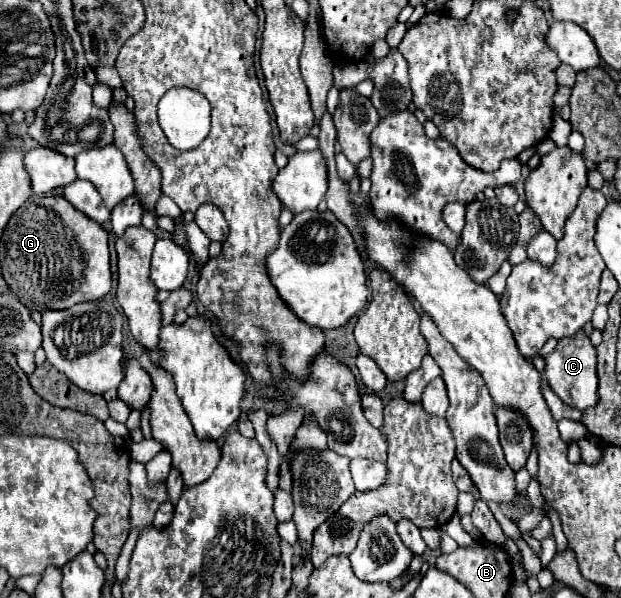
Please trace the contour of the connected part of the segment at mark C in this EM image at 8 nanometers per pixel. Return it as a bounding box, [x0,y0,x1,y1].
[545,331,599,411]

